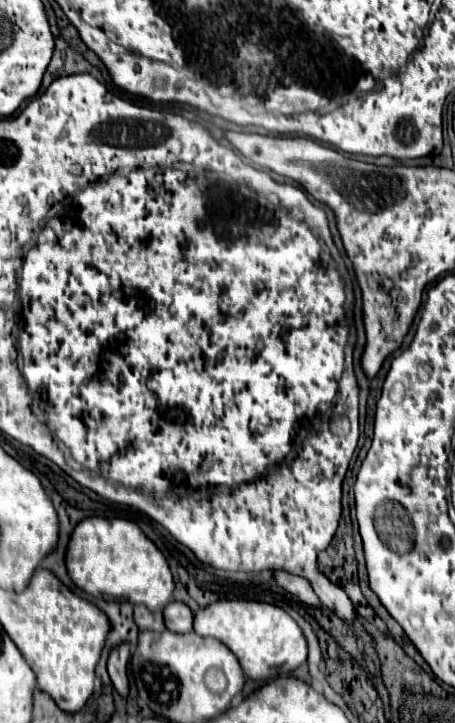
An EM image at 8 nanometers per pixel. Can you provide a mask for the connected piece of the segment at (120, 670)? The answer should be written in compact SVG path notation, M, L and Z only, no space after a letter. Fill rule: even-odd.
M122 643L122 645L114 647L112 653L110 653L110 659L108 659L110 679L112 679L114 687L116 687L116 691L118 691L124 699L128 697L128 673L126 673L128 659L130 659L128 643Z

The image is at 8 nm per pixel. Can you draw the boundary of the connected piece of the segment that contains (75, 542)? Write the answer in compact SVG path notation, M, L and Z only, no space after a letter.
M88 517L76 525L66 553L68 575L88 595L126 597L134 605L162 611L174 593L174 577L162 551L128 519Z

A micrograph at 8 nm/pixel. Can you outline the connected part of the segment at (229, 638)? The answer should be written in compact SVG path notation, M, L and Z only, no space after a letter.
M218 601L218 603L212 603L212 605L194 613L194 631L200 637L214 637L214 639L222 641L238 657L246 677L250 677L254 681L270 681L280 675L290 675L300 665L304 665L308 659L308 643L302 635L302 629L296 625L296 621L286 611L282 611L280 607L270 605L270 603L260 603L260 601Z

